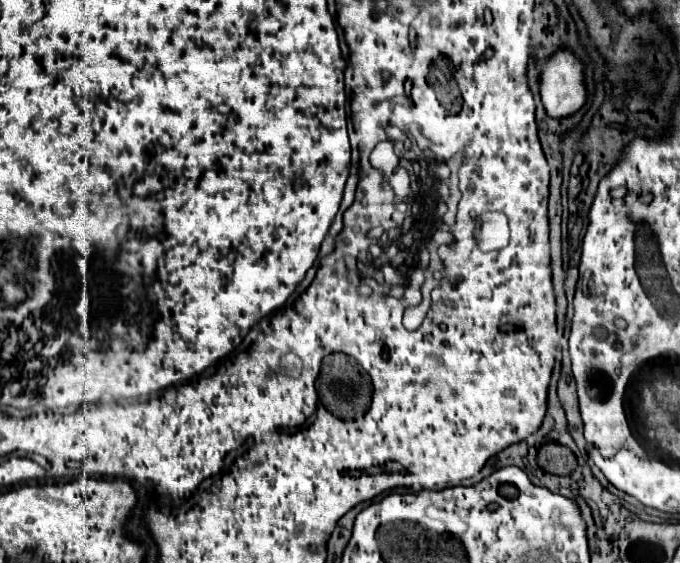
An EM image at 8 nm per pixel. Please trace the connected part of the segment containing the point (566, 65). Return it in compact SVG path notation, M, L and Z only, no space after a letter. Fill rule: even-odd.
M559 50L543 66L541 100L551 116L567 116L583 106L583 66L571 52Z

